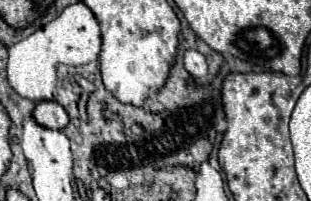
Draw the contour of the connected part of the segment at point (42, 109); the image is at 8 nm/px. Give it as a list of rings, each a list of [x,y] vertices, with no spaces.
[[[40,101],[40,103],[36,103],[34,119],[42,127],[50,127],[50,129],[64,129],[68,125],[68,113],[56,101]]]

